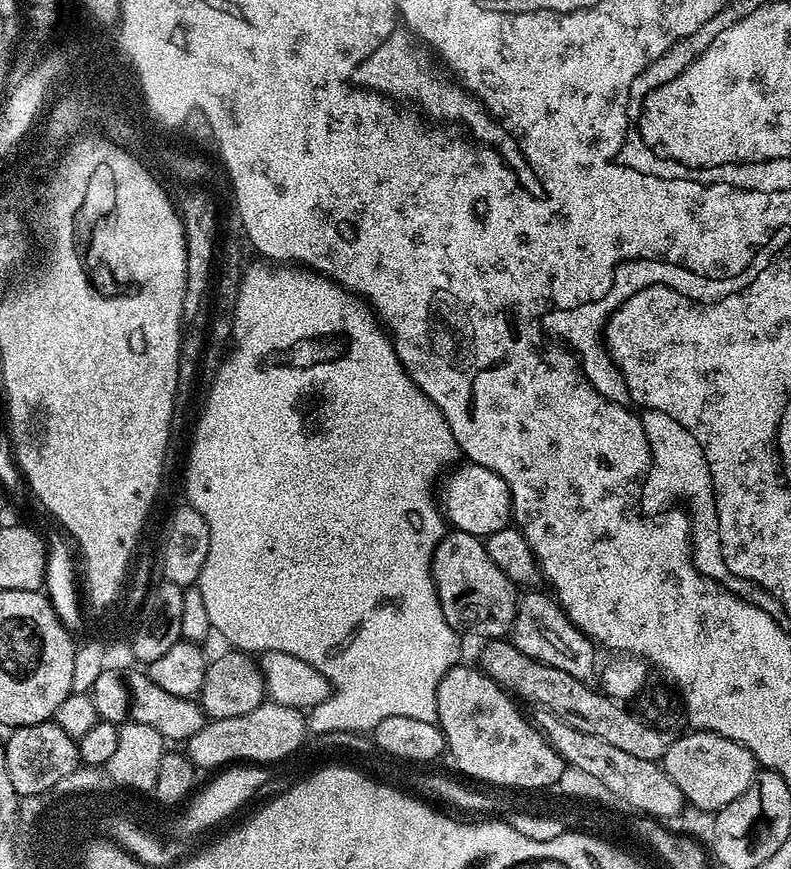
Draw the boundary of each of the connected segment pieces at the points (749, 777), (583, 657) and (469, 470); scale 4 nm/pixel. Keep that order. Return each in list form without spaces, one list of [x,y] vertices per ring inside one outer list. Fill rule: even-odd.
[[[688,730],[685,733],[685,736],[677,735],[673,739],[670,750],[666,750],[662,761],[664,772],[674,782],[674,786],[678,786],[678,790],[682,790],[685,801],[691,807],[693,804],[694,807],[701,808],[702,811],[709,812],[709,814],[721,812],[726,806],[730,806],[730,802],[734,802],[734,798],[741,796],[746,790],[746,786],[750,786],[750,782],[756,777],[758,765],[754,754],[746,746],[742,746],[730,738],[722,738],[722,734],[695,730]]]
[[[528,590],[519,597],[516,606],[516,617],[512,623],[510,643],[519,652],[526,654],[530,659],[542,662],[546,666],[554,666],[558,670],[566,670],[570,678],[578,678],[582,683],[591,685],[592,679],[597,679],[598,664],[596,668],[597,645],[570,618],[564,609],[556,603],[547,591]]]
[[[464,462],[452,474],[448,481],[447,479],[443,481],[445,484],[442,511],[455,531],[487,538],[490,534],[507,528],[513,523],[510,490],[494,470],[481,464]]]

